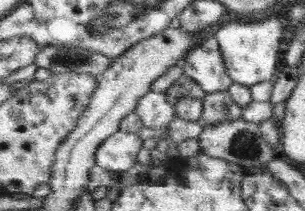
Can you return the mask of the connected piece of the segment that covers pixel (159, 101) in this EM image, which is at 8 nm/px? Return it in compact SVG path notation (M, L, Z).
M150 90L136 108L136 113L142 118L144 126L155 131L169 130L170 124L175 120L176 107L167 102L167 95L162 92Z

